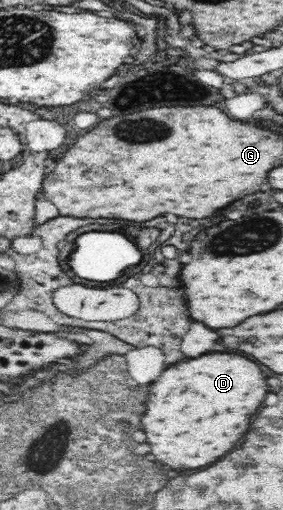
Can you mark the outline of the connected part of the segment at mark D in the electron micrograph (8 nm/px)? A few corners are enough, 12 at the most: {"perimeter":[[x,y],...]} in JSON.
{"perimeter":[[239,354],[167,368],[141,418],[173,470],[225,456],[267,384]]}

